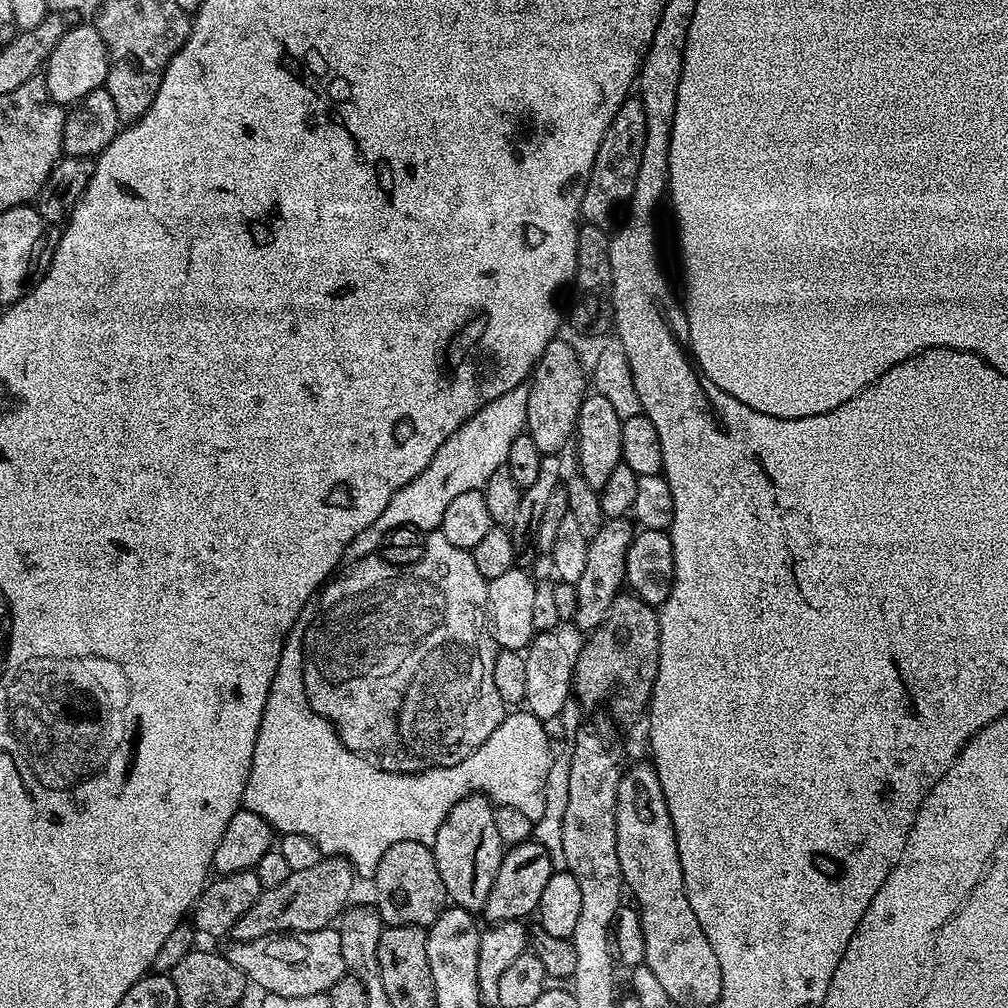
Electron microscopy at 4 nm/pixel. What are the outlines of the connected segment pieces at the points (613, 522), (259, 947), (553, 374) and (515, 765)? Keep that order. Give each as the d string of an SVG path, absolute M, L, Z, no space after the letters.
M621 517L607 519L599 528L598 534L589 537L585 569L582 570L579 582L575 584L577 608L573 623L580 630L590 632L593 628L596 628L602 618L605 617L606 610L610 608L610 602L621 593L626 577L625 560L627 551L635 534L633 523L625 517Z
M335 927L319 928L313 932L294 932L263 936L253 940L229 943L226 955L249 981L261 988L261 993L286 998L306 998L328 993L346 975L342 958L342 938Z
M563 338L549 342L532 369L526 402L526 434L534 438L534 446L538 446L540 453L560 454L567 444L569 447L576 435L578 410L586 395L584 380L586 384L586 368L580 365L575 346Z
M311 607L304 608L284 643L278 670L274 674L274 682L270 682L266 706L262 710L258 738L254 742L254 758L250 778L246 782L243 807L262 814L262 818L266 818L277 833L289 832L310 837L325 857L345 857L351 862L352 871L360 878L372 878L378 870L382 854L396 842L432 845L446 814L450 814L453 806L467 796L483 794L493 805L514 806L514 810L522 810L522 814L534 822L542 818L542 810L546 810L546 774L550 772L554 744L548 741L545 721L527 710L509 711L498 730L494 730L494 734L490 734L490 738L486 738L474 754L454 766L431 768L425 772L385 772L351 752L340 741L336 727L316 713L306 698L304 632L312 623L313 615Z

